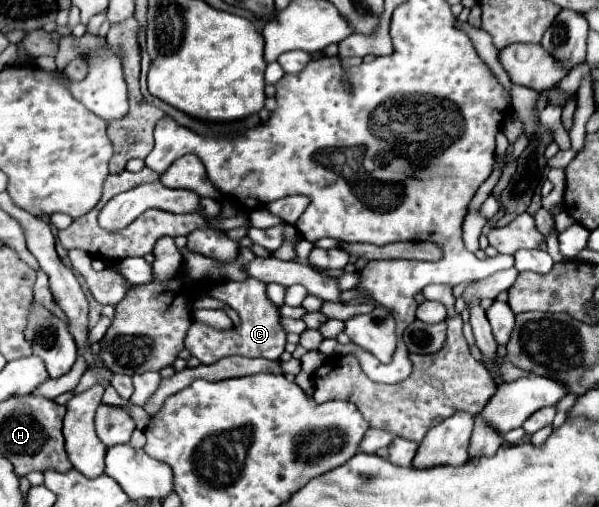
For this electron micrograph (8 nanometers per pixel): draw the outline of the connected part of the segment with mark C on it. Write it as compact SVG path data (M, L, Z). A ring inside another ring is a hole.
M253 278L241 280L241 282L229 280L229 282L223 282L219 286L213 286L211 298L217 298L225 304L231 304L231 308L239 314L241 322L239 322L239 326L233 326L229 330L217 330L217 328L209 327L199 320L193 320L193 326L191 326L184 341L184 346L191 352L191 356L199 358L201 364L213 364L219 358L233 356L233 354L247 356L247 358L255 358L255 356L279 358L281 356L281 352L285 350L285 346L281 348L281 340L285 340L287 334L279 324L277 306L271 304L269 298L265 296L263 282L253 280Z

